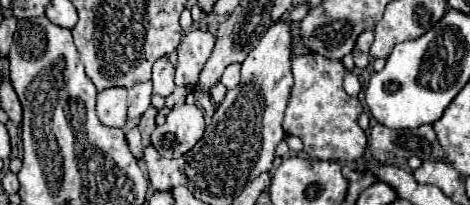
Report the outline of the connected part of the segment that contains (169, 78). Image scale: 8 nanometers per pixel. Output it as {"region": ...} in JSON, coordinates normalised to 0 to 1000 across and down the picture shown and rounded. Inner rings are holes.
{"region":[[[345,278],[328,307],[323,327],[323,405],[328,405],[328,454],[357,473],[370,444],[370,317],[357,278]]]}

